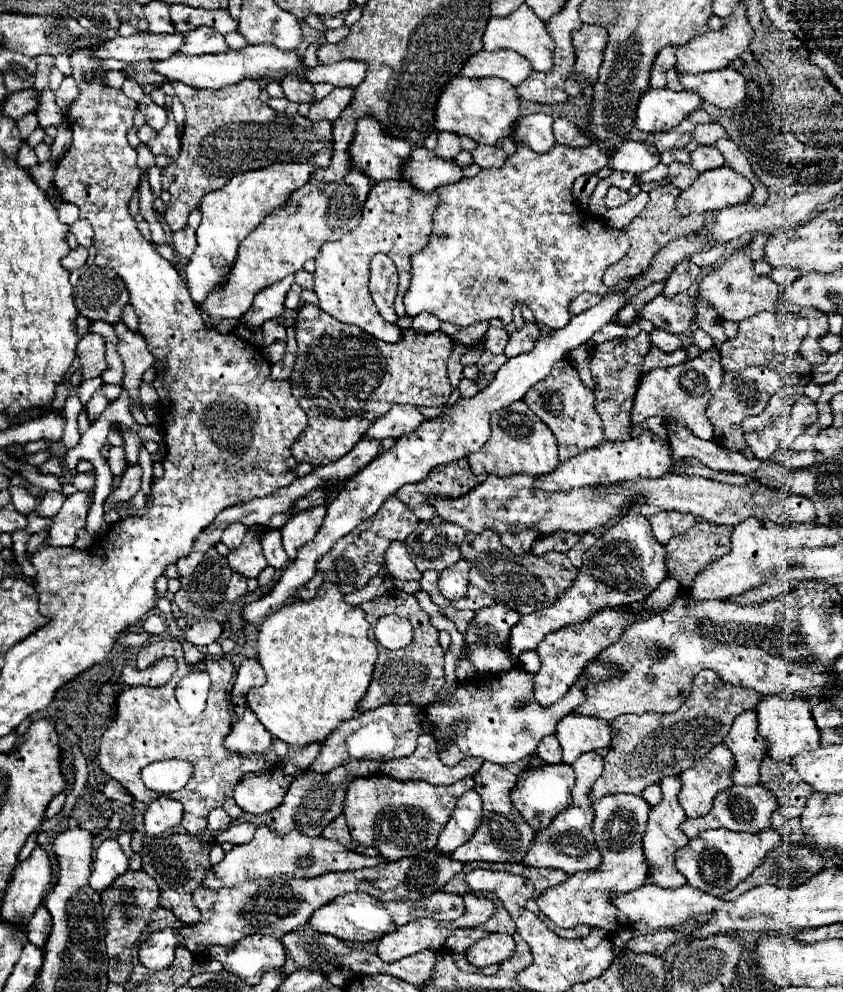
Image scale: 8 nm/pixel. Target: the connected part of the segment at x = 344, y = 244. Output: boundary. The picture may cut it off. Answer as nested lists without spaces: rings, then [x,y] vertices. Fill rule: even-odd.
[[[399,180],[377,182],[367,196],[359,226],[353,232],[345,234],[339,242],[323,244],[321,254],[315,260],[317,270],[313,276],[315,276],[315,294],[319,296],[319,306],[333,318],[345,324],[355,324],[379,340],[399,342],[403,338],[401,328],[397,324],[385,322],[377,312],[375,302],[371,300],[367,286],[369,262],[371,256],[377,252],[387,254],[395,262],[399,282],[400,278],[407,277],[405,283],[408,283],[411,274],[411,256],[415,252],[421,252],[421,248],[429,244],[429,236],[433,232],[433,212],[437,210],[437,204],[439,204],[437,192],[423,194],[411,188],[407,182]]]

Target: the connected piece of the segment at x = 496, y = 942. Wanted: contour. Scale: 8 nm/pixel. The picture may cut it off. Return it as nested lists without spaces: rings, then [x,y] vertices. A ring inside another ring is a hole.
[[[489,934],[481,938],[473,948],[467,952],[467,960],[477,966],[491,966],[491,964],[503,964],[507,958],[511,958],[515,950],[515,940],[509,934]]]

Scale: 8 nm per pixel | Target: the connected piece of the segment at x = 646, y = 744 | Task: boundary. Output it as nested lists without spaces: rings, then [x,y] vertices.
[[[701,670],[693,678],[693,688],[679,710],[671,714],[623,714],[613,720],[615,746],[605,754],[603,774],[595,780],[589,800],[627,792],[639,794],[645,786],[659,782],[665,776],[679,776],[685,768],[701,760],[715,744],[721,744],[729,734],[739,712],[753,710],[753,690],[725,684],[711,670]]]

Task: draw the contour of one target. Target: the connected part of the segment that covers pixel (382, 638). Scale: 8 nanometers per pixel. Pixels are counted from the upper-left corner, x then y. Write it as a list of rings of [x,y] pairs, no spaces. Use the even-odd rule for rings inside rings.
[[[381,616],[375,626],[375,638],[381,646],[389,650],[399,650],[411,644],[413,628],[405,618],[399,616]]]

